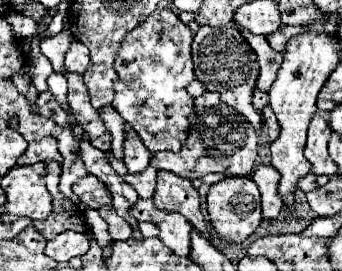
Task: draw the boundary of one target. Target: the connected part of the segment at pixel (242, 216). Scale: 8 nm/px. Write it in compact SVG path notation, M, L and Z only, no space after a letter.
M225 178L217 184L211 184L207 192L207 212L209 220L213 226L213 232L227 242L241 244L247 240L255 228L261 224L261 198L259 198L259 188L251 178Z

